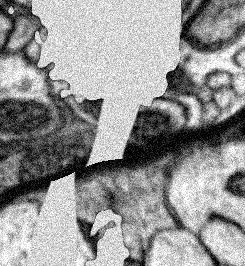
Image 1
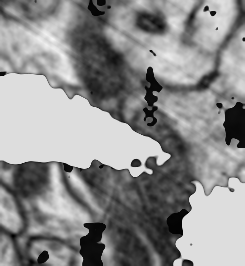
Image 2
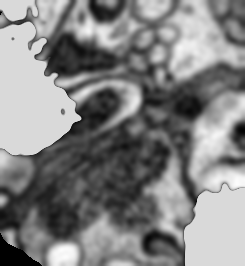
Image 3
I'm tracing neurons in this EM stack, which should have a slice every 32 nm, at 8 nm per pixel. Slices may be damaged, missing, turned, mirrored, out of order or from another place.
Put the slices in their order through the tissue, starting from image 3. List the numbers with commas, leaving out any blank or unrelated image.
3, 2, 1

